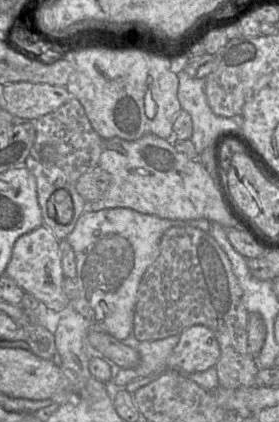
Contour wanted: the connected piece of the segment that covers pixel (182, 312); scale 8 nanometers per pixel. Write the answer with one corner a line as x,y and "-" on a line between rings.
172,227
162,236
159,256
140,282
133,337
138,341
155,341
179,335
193,325
206,326
215,334
221,351
215,365
219,386
225,389
259,386
259,367
248,349
248,314
243,291
218,242
195,227

